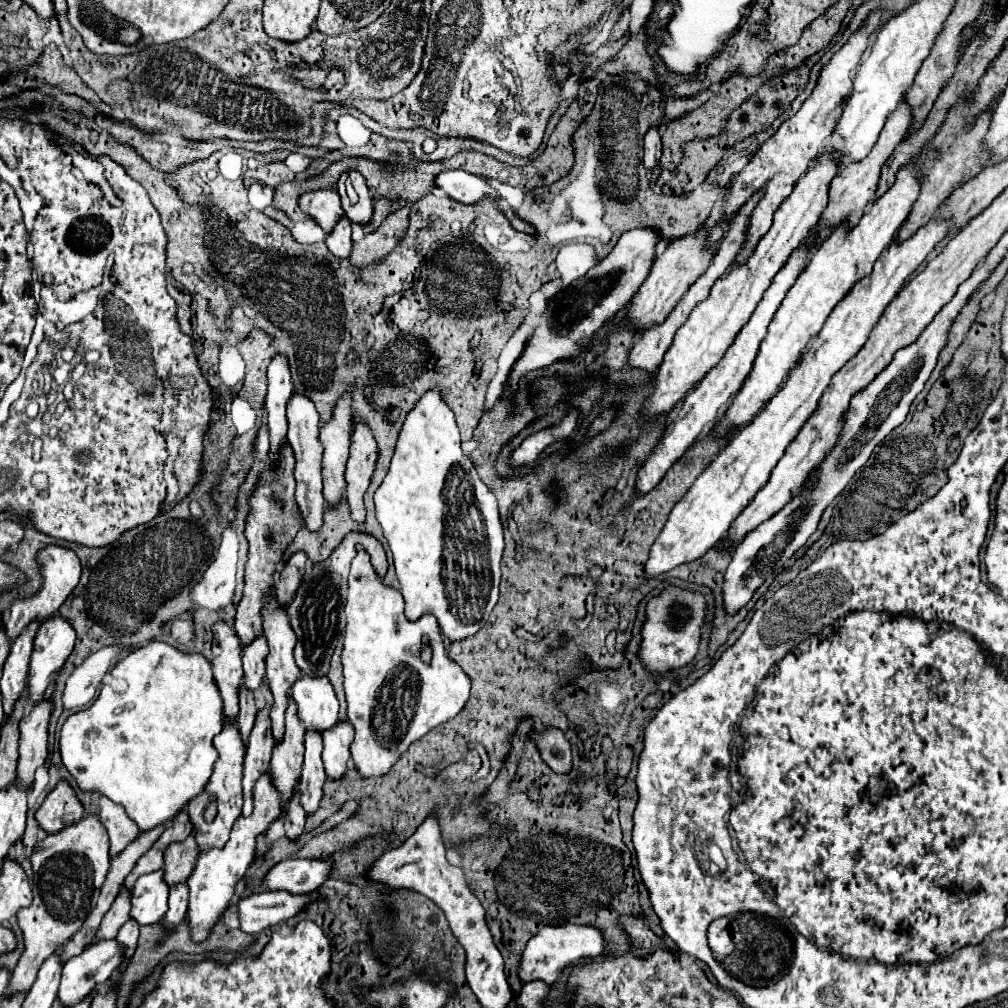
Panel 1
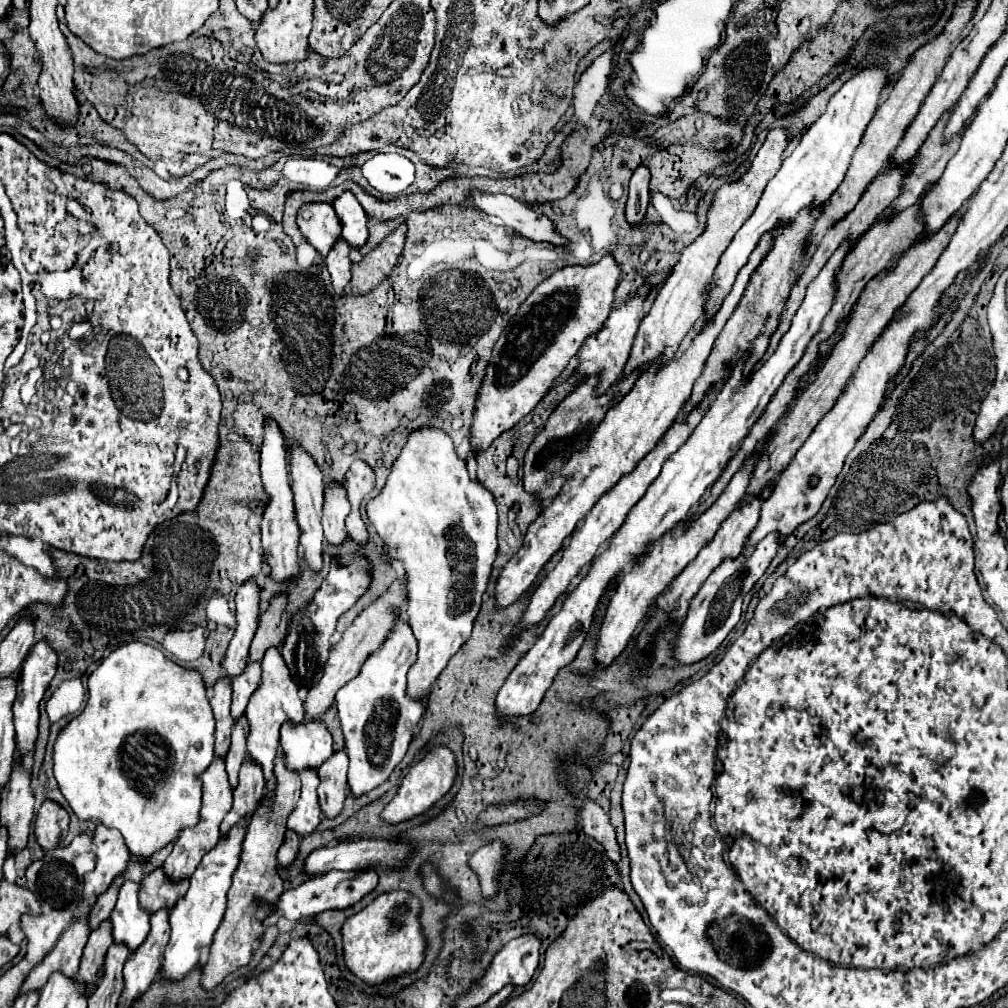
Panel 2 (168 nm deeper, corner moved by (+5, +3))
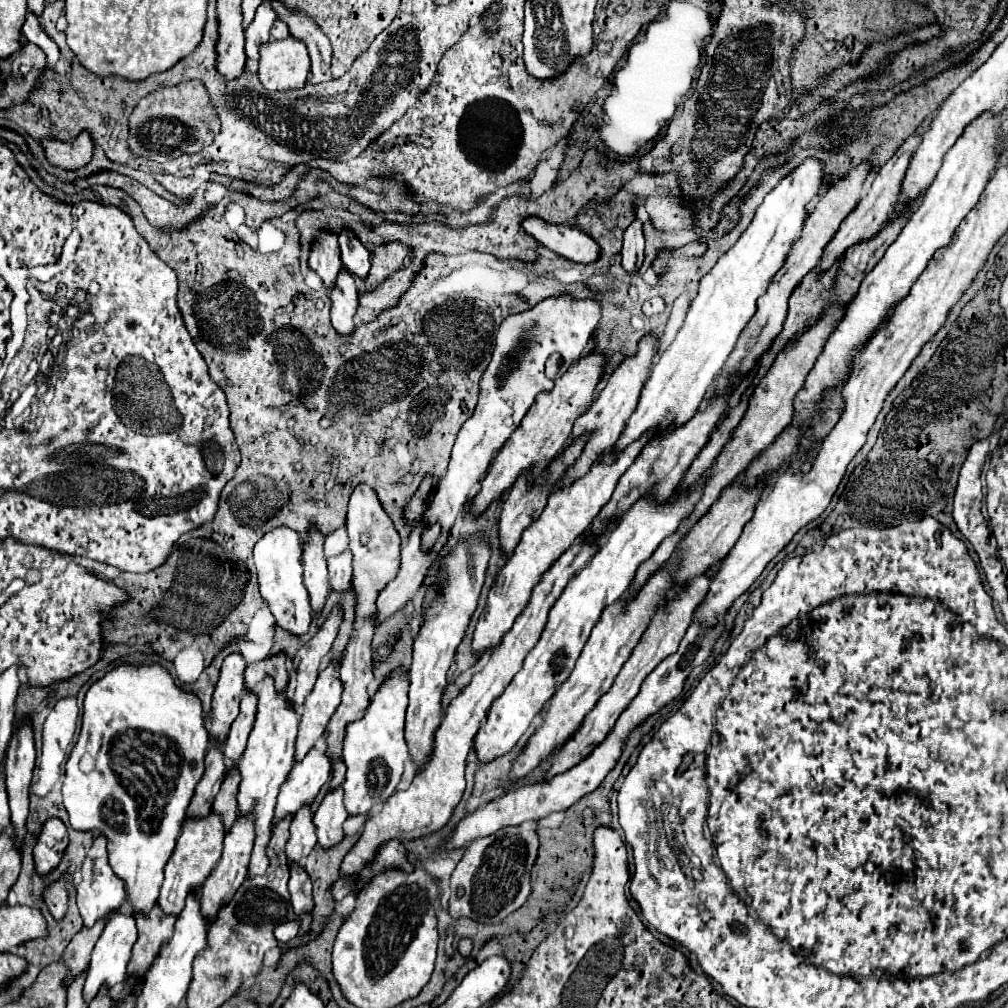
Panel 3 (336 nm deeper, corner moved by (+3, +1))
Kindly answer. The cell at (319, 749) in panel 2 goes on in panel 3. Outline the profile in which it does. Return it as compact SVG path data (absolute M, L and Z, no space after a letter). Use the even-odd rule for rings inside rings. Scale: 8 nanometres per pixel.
M314 747L302 761L296 761L290 769L290 775L280 787L274 823L286 817L288 813L294 815L304 803L312 803L320 787L326 783L328 775L330 761L324 749Z

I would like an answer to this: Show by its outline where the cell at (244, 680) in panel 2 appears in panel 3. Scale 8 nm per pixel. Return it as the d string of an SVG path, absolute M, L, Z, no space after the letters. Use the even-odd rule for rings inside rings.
M246 691L240 703L240 715L234 719L228 737L224 741L224 761L226 767L238 765L238 759L246 747L246 739L250 735L250 727L254 725L254 711L256 711L258 695L254 691Z

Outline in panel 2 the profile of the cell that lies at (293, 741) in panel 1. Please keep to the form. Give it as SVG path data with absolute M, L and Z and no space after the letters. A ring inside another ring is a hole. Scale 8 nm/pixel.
M278 753L276 757L274 771L276 771L276 797L272 801L264 799L260 809L256 809L256 813L250 819L240 851L240 865L236 867L236 873L232 875L232 885L228 889L228 907L214 935L210 957L202 967L200 985L204 991L212 991L216 985L224 981L226 975L250 963L254 951L252 945L260 941L264 935L264 919L268 917L268 913L272 913L272 909L276 909L276 901L284 891L284 881L276 869L278 865L276 853L284 841L288 813L292 813L296 801L300 799L300 777L284 767L282 753Z

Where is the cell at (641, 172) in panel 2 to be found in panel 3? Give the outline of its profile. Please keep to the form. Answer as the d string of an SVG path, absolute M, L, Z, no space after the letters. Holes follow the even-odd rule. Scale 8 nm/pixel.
M636 217L624 231L622 265L626 271L636 271L640 269L642 259L644 259L644 233L642 233L642 221Z

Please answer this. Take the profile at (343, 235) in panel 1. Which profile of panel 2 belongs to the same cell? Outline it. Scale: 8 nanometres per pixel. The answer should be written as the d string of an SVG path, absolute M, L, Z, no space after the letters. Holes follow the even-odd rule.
M342 239L336 241L334 249L328 253L328 257L324 259L326 261L326 267L330 271L330 277L332 277L332 287L336 291L336 295L344 297L346 295L346 285L350 283L350 247L344 245Z

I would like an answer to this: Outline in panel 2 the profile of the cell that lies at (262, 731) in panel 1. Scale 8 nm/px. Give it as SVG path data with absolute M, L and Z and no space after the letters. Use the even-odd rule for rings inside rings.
M246 759L240 769L240 783L234 789L234 805L220 823L222 839L228 835L228 829L232 829L232 825L238 825L244 817L250 817L256 811L256 807L262 803L262 797L264 797L262 769Z

